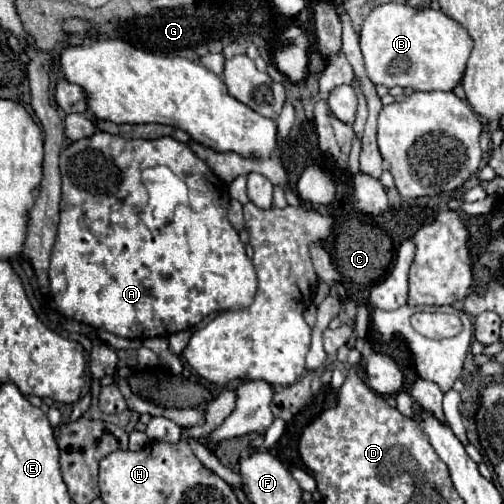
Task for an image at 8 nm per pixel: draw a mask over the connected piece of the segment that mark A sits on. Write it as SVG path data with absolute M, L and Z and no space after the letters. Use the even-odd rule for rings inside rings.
M95 131L93 137L85 137L79 139L75 143L71 143L63 155L61 155L61 177L63 177L63 201L61 201L61 221L59 221L59 229L57 229L57 241L53 247L53 255L51 255L51 269L49 269L49 281L51 281L51 297L53 297L53 305L63 311L63 315L67 315L69 319L81 321L81 323L89 323L95 325L103 331L115 333L119 337L127 337L127 339L149 339L149 337L169 337L177 331L189 329L191 325L199 323L201 317L209 317L211 313L219 313L219 311L241 311L245 307L249 307L249 303L253 303L255 293L257 293L257 273L253 267L253 261L247 259L245 253L245 245L239 239L239 233L231 227L229 219L227 219L227 207L229 207L229 191L227 185L213 175L211 167L199 159L185 143L173 139L173 137L159 137L159 139L125 139L121 135L109 135L105 131ZM165 165L169 167L177 177L181 177L187 187L189 187L189 203L187 207L183 207L183 217L173 217L171 223L167 223L165 227L161 227L159 233L151 233L145 223L141 225L141 217L137 219L137 211L131 205L131 191L137 189L143 181L141 181L141 171L147 167L159 167Z

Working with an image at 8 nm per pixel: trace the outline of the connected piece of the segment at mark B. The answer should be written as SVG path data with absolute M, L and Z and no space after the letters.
M401 3L377 5L361 29L365 69L375 85L413 87L417 91L451 91L465 71L473 43L467 31L447 15L433 9L415 9Z

